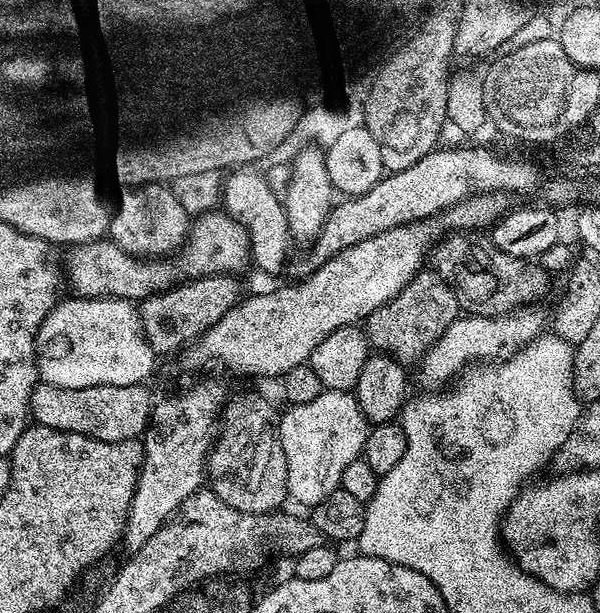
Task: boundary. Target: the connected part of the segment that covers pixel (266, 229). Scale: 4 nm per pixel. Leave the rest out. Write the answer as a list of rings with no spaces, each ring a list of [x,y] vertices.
[[[233,170],[223,180],[223,208],[234,220],[238,220],[249,239],[249,254],[252,263],[261,272],[277,272],[285,264],[285,255],[291,247],[285,205],[282,197],[273,193],[273,188],[257,170]]]

